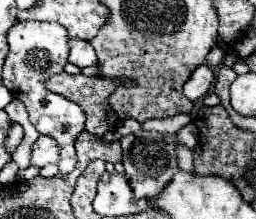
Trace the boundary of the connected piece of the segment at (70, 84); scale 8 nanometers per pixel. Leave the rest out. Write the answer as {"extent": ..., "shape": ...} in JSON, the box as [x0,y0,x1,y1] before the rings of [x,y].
{"extent":[48,73,122,135],"shape":[[[58,73],[48,79],[48,89],[52,93],[64,95],[70,101],[76,101],[86,113],[86,131],[92,135],[104,135],[106,131],[118,125],[116,113],[110,109],[108,97],[122,81],[104,79],[104,77],[86,77],[86,75],[68,75]]]}

